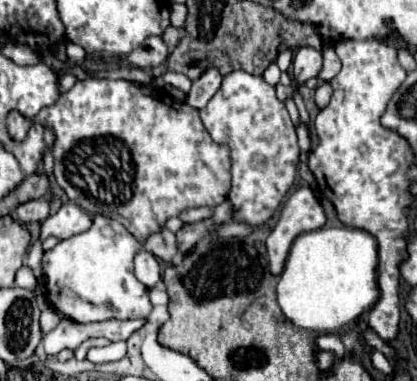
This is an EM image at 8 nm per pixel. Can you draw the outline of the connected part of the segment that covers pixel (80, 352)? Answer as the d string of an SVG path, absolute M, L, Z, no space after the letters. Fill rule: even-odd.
M91 338L87 341L83 342L75 351L74 356L78 360L84 360L86 359L86 353L91 347L94 346L105 346L110 344L111 342L108 339L105 338Z

